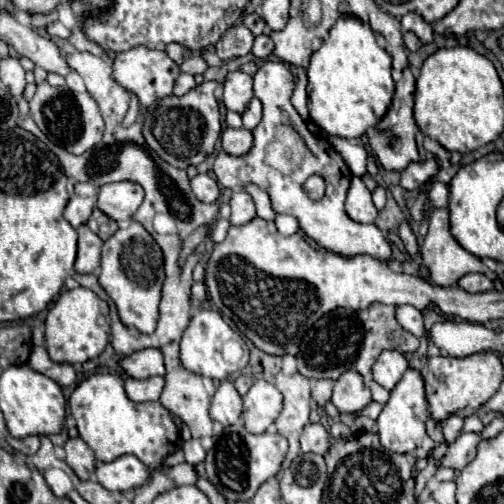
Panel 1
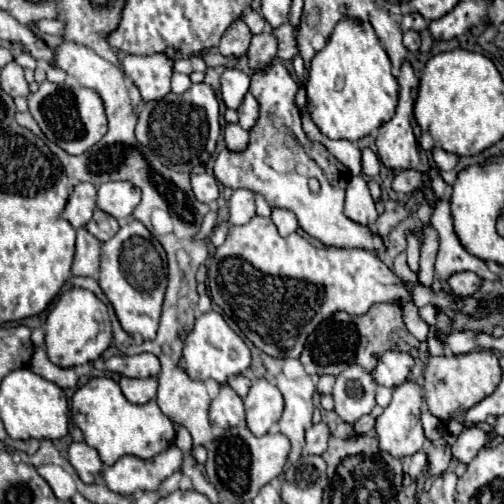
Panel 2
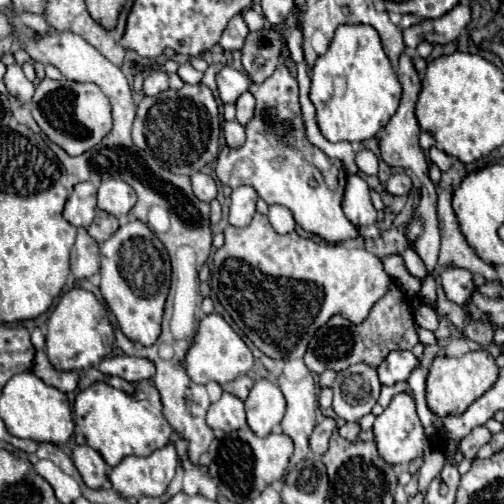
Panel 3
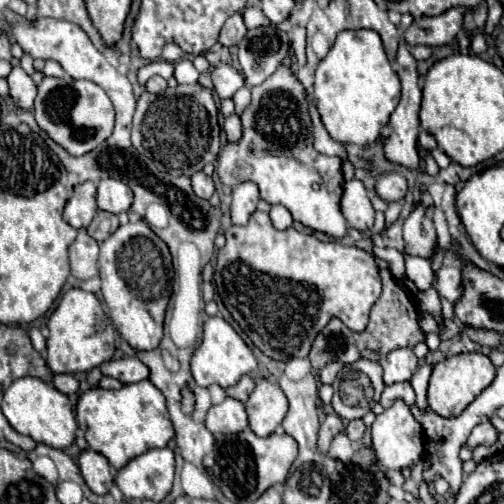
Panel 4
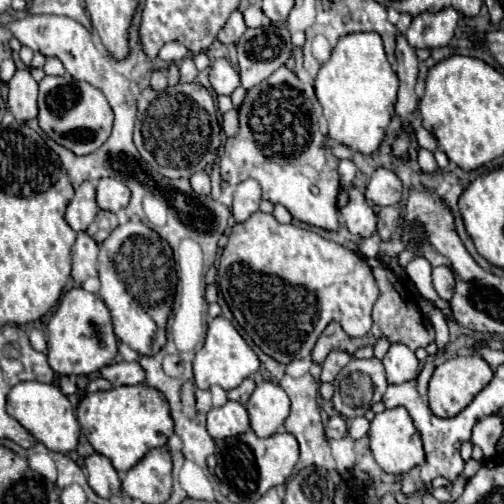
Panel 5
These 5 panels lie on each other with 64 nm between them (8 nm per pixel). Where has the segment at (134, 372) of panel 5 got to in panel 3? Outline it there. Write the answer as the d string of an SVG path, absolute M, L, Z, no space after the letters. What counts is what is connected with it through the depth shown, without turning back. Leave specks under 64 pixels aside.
M112 356L104 358L98 364L98 370L108 376L120 376L132 384L140 380L150 380L156 372L154 364L146 358L132 358L132 356Z

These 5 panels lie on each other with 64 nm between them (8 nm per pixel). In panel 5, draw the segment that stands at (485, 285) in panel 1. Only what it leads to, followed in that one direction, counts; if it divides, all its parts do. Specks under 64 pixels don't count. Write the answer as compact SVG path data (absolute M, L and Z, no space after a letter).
M448 266L432 268L432 284L434 284L434 290L436 290L444 300L450 300L450 298L452 298L454 280L452 280L452 270L450 270Z

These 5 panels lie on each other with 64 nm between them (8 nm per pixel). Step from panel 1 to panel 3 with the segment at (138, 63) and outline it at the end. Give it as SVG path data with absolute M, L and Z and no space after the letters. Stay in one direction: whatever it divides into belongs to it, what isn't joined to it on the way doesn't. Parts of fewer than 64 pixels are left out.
M154 70L146 80L144 80L144 94L146 96L156 96L160 92L168 90L168 74L162 70Z

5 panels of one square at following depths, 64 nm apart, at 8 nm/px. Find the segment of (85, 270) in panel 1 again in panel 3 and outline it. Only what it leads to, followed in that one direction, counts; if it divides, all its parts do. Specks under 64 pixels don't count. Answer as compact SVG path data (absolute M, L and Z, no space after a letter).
M78 228L78 236L70 252L70 270L78 280L88 280L100 270L100 250L86 228Z

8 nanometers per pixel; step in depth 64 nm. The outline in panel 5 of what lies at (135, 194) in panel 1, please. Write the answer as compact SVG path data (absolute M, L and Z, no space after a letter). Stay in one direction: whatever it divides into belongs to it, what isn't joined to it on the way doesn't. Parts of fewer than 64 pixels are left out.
M102 178L96 186L96 202L102 210L118 212L130 202L130 190L124 182L114 178Z

